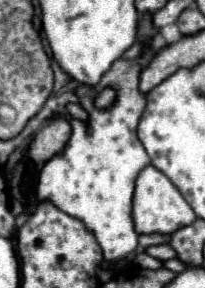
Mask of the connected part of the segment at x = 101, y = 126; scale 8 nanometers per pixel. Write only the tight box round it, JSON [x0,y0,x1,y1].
[38,53,152,263]

